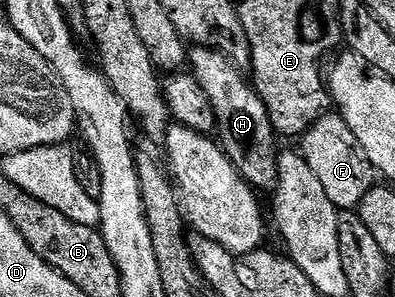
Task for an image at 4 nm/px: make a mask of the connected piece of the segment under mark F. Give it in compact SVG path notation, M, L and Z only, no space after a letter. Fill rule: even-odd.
M327 112L312 123L300 139L300 153L308 160L308 168L320 180L324 192L328 192L328 200L338 207L339 211L354 210L368 196L368 192L376 184L374 165L368 160L368 152L356 140L352 128L337 112Z

